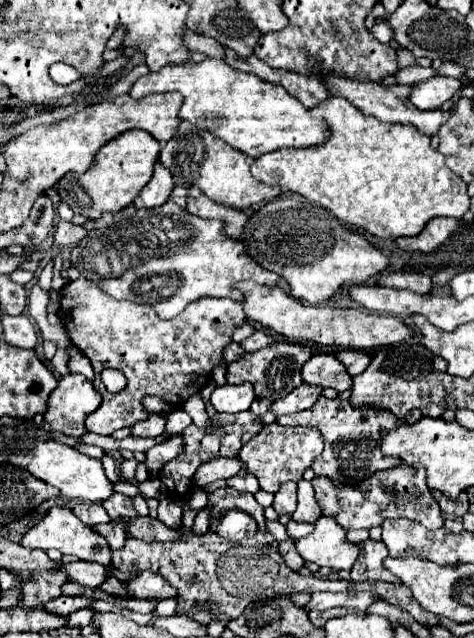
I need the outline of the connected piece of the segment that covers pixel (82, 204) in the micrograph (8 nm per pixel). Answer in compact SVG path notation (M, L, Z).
M127 131L119 135L119 139L107 143L107 147L103 147L103 151L95 155L95 163L83 175L75 171L63 175L63 179L57 183L57 193L61 195L61 201L65 201L73 209L73 213L87 219L99 219L107 211L119 211L131 205L139 191L149 183L159 151L159 141L147 135L147 131Z

